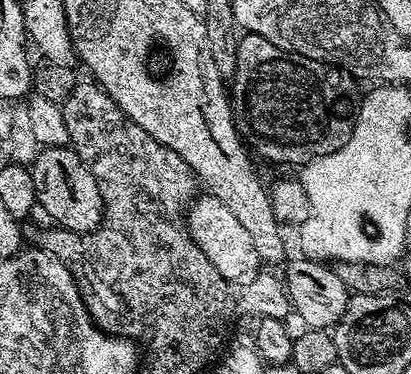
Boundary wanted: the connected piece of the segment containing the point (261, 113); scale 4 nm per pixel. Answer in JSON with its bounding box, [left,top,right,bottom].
[229,33,361,167]

